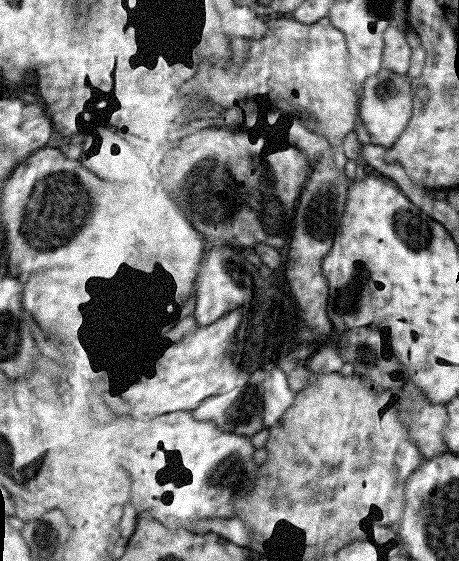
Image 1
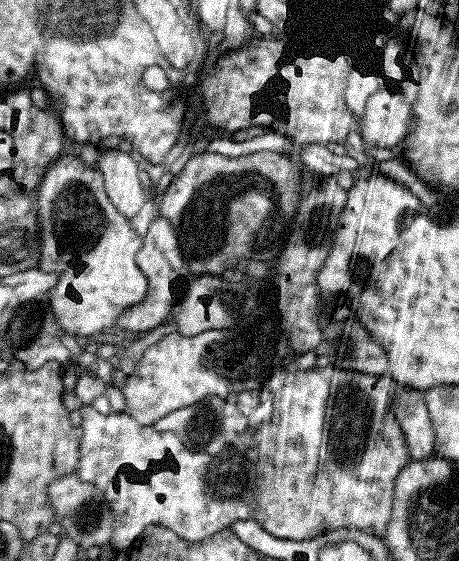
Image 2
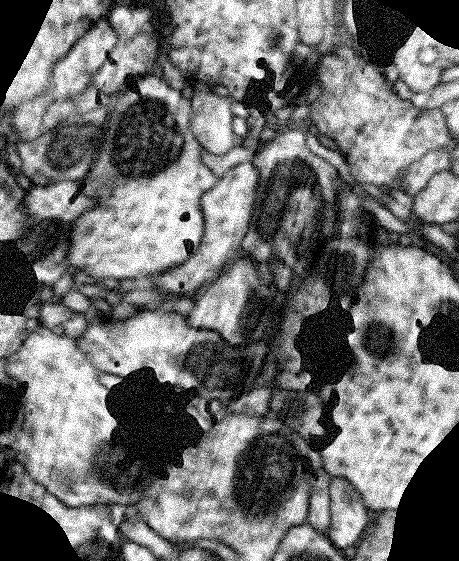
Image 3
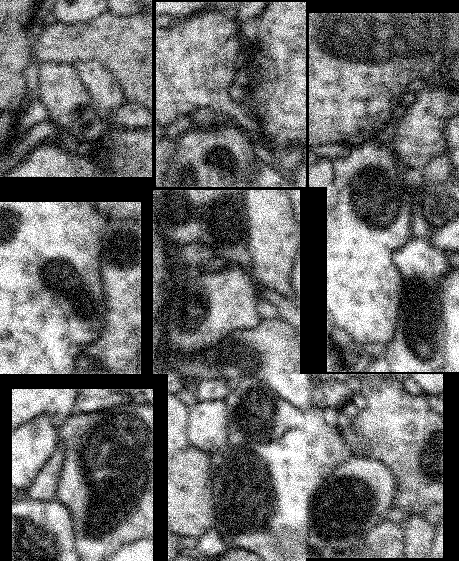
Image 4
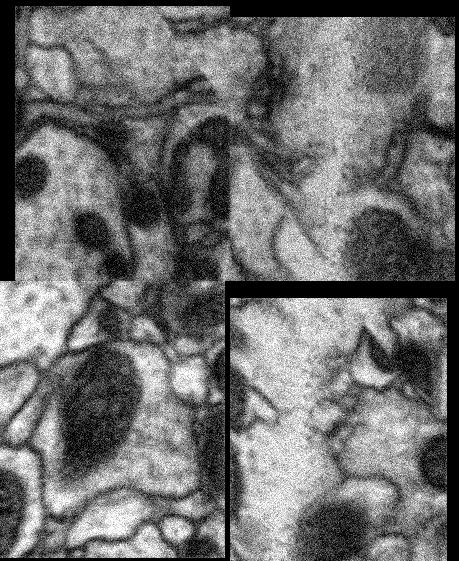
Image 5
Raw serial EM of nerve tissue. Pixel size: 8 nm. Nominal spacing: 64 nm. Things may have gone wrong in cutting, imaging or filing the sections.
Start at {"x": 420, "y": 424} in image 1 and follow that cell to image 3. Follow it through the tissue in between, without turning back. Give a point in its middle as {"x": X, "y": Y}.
{"x": 319, "y": 516}

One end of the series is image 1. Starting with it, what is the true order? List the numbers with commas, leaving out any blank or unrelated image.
1, 2, 3, 5, 4

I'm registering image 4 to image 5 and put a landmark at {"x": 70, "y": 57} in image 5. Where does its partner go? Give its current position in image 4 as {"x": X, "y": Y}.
{"x": 76, "y": 75}

